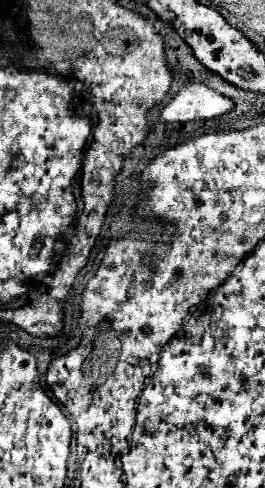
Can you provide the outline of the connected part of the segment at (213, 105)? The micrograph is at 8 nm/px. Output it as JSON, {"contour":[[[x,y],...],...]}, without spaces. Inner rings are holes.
{"contour":[[[190,82],[182,86],[160,110],[160,118],[162,122],[208,120],[230,112],[232,106],[232,98],[208,88],[202,82]]]}

